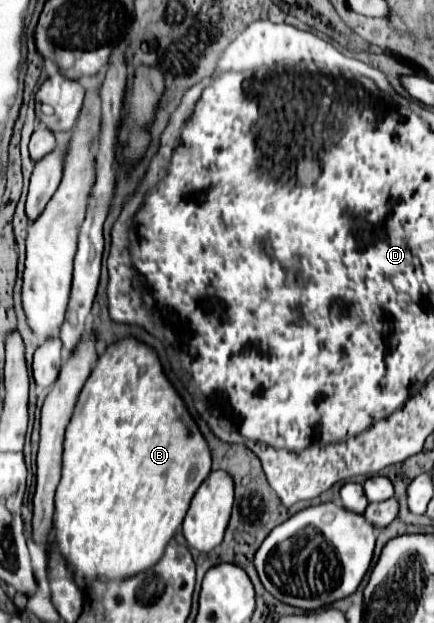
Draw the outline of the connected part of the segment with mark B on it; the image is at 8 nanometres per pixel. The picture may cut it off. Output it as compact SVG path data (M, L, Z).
M125 337L125 339L109 345L105 349L105 353L99 357L93 373L89 375L89 379L79 395L79 403L75 407L71 423L67 427L65 449L63 449L63 471L61 471L61 481L59 481L57 493L55 493L55 521L53 521L55 543L57 543L57 549L65 555L69 567L73 569L75 581L79 583L79 587L83 589L85 583L89 583L89 579L97 579L97 577L99 579L125 579L129 575L135 575L137 571L145 571L145 569L153 567L153 563L157 563L157 559L161 559L173 533L181 527L183 517L189 509L189 503L191 503L199 483L205 481L205 477L209 473L211 473L209 445L207 445L203 433L199 431L197 421L187 411L185 401L181 399L181 395L175 391L175 387L167 379L157 351L151 349L149 345L141 343L135 337Z

